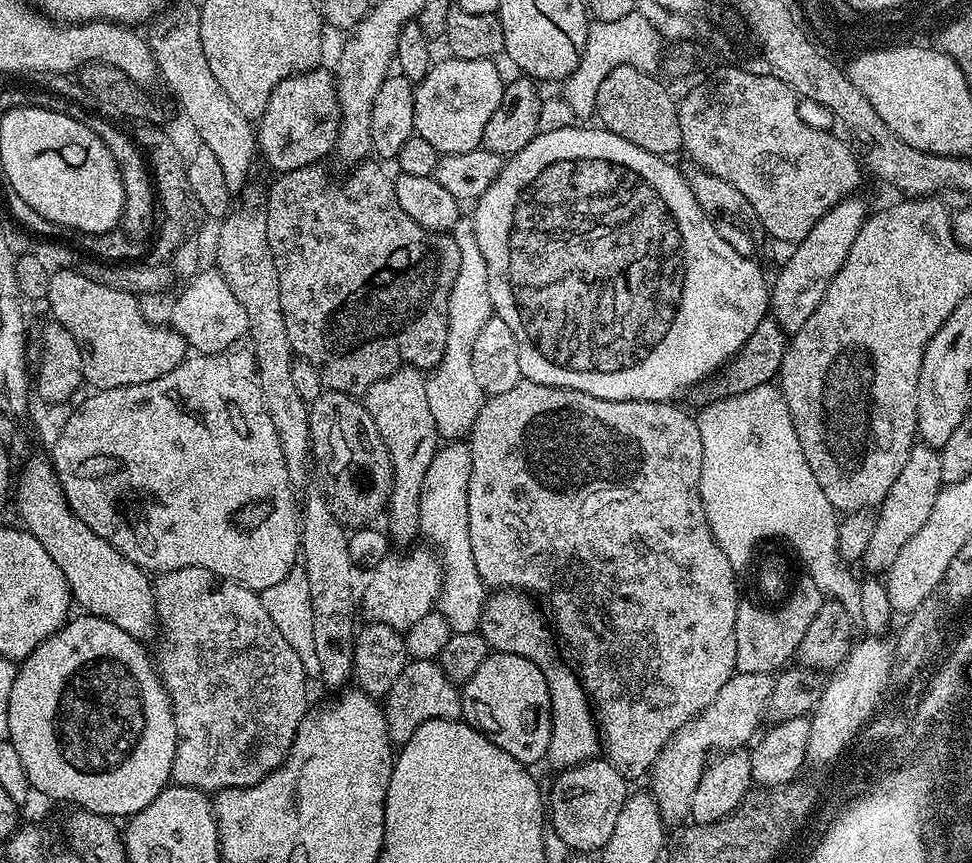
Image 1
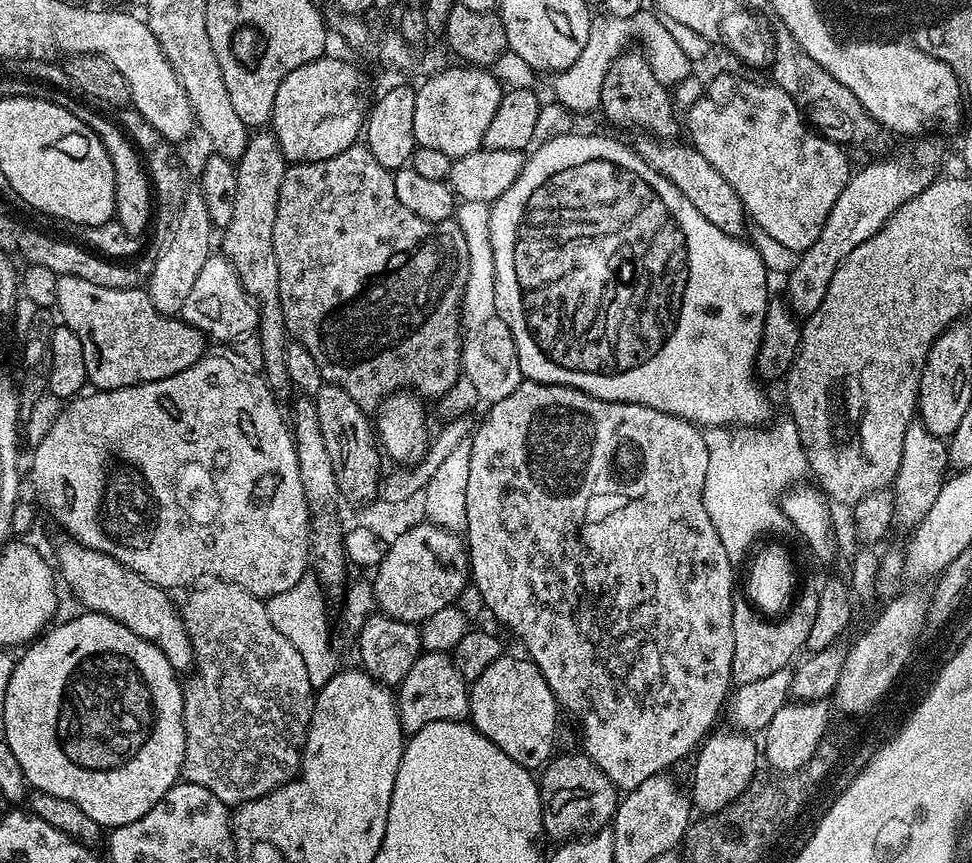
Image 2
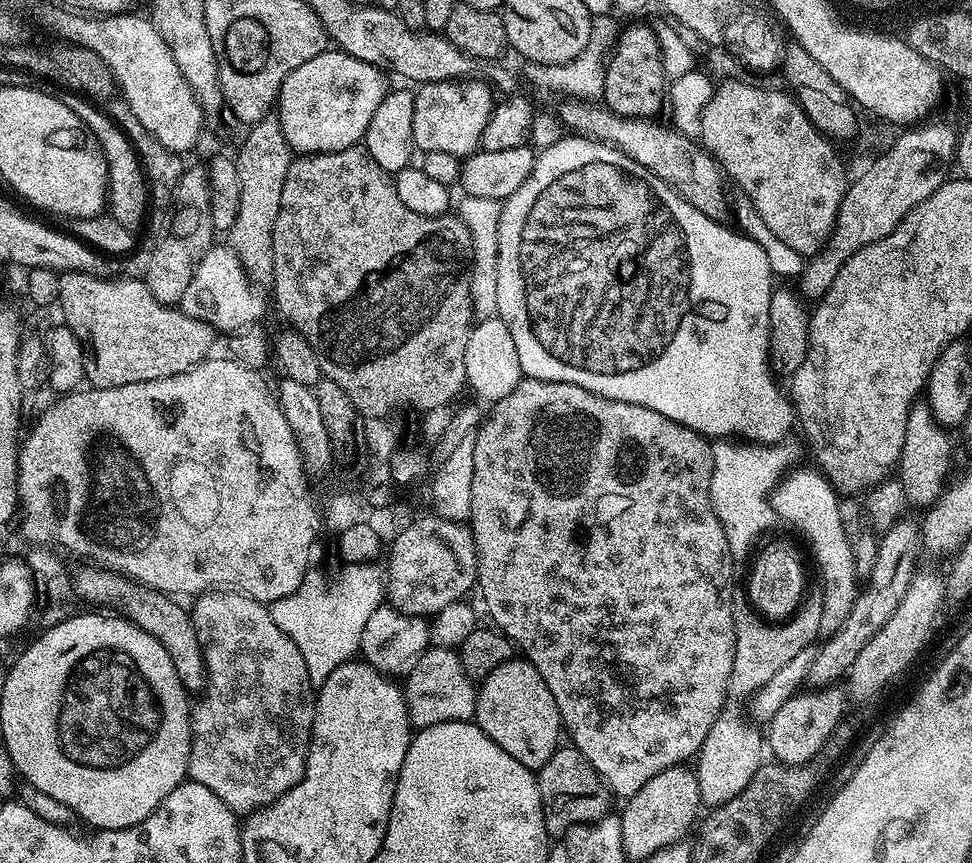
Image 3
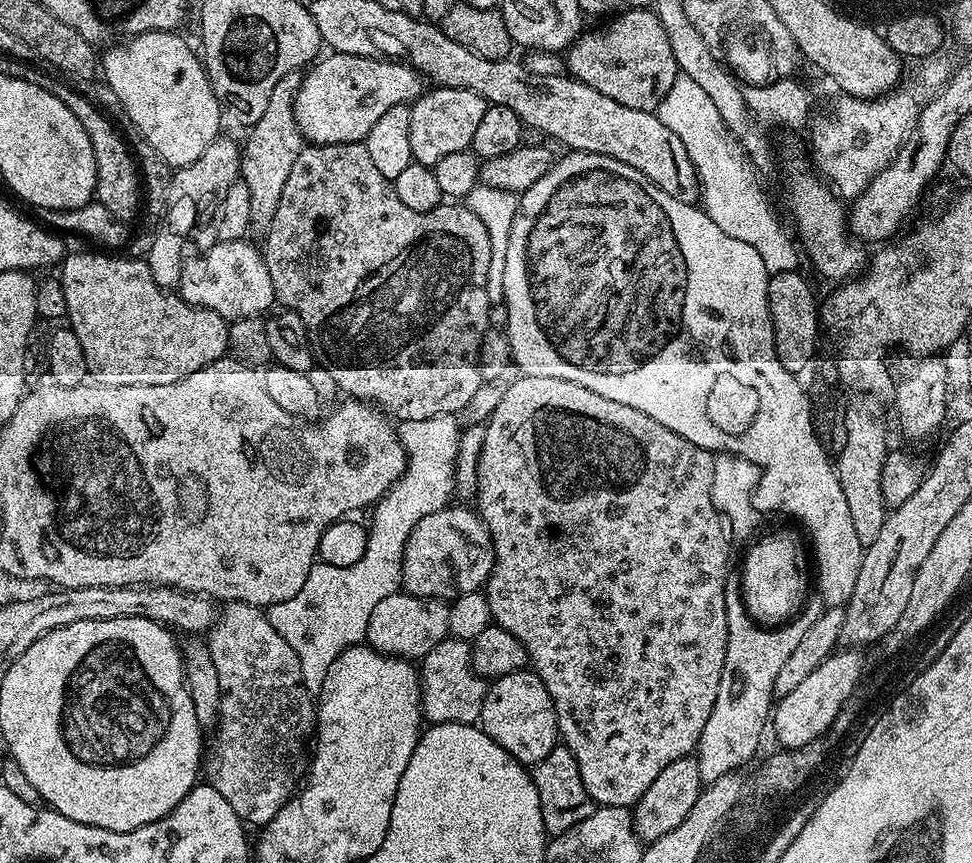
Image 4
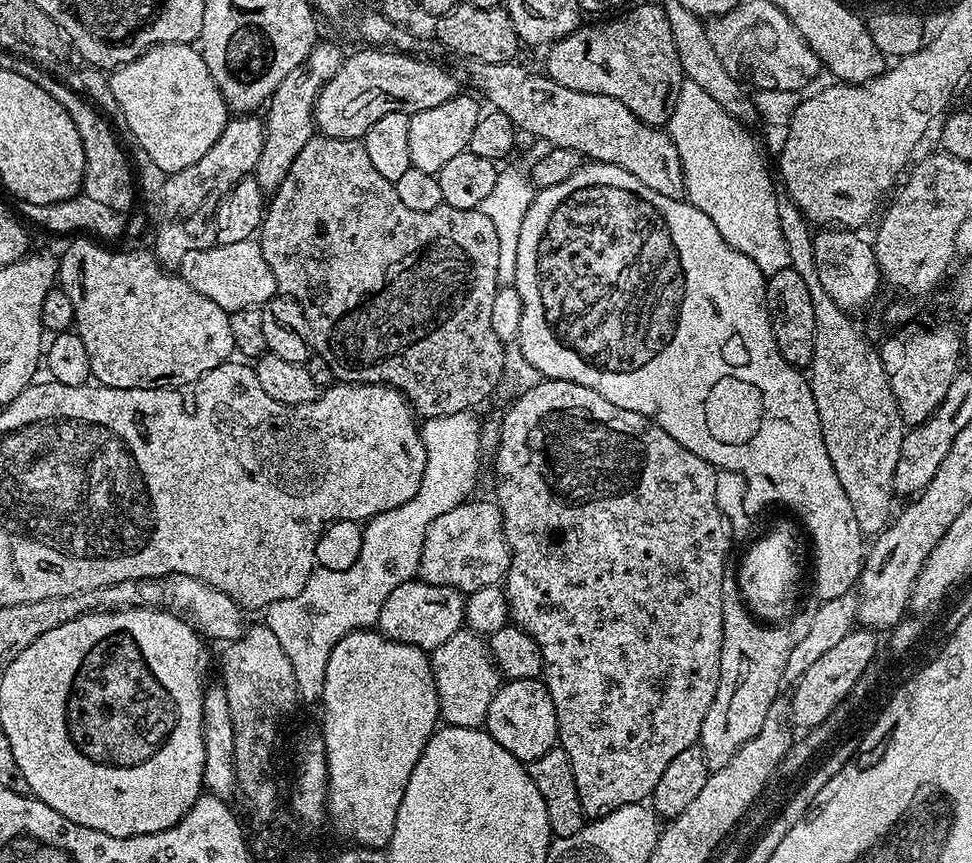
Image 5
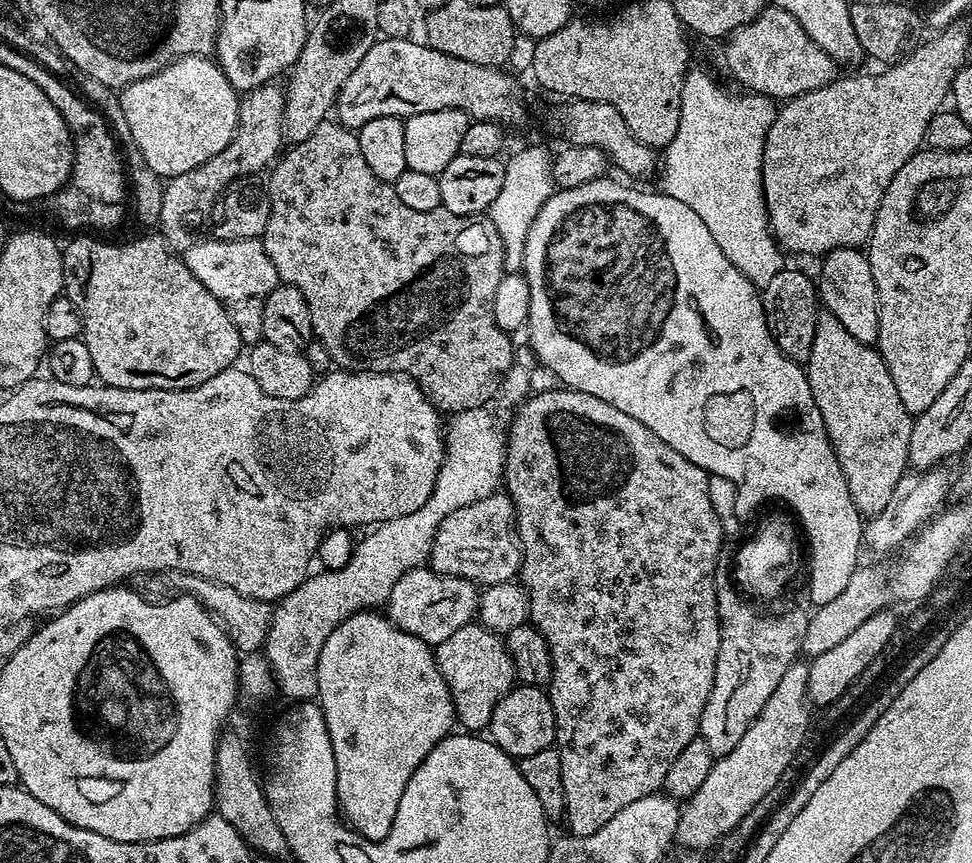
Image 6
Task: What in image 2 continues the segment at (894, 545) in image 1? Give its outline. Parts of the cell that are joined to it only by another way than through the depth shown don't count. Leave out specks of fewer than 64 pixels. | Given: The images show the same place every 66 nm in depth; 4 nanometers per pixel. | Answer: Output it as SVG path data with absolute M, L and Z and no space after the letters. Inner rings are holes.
M922 423L911 424L906 430L906 438L902 438L902 462L894 481L895 523L907 530L915 529L922 518L930 514L930 506L934 506L934 501L938 499L949 472L947 443L941 437L930 434Z

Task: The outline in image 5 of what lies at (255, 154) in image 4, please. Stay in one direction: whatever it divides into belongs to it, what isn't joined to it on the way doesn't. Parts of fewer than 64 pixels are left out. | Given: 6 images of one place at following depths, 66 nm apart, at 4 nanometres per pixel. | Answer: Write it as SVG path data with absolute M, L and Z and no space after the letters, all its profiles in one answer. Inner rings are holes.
M318 42L310 50L300 67L290 70L282 82L278 82L278 90L274 90L272 99L266 105L268 116L264 120L264 145L262 154L254 162L254 175L258 186L265 194L276 192L282 186L282 178L290 174L290 166L294 166L294 158L298 158L298 150L306 146L306 142L314 135L314 117L316 115L316 99L324 89L324 81L334 78L346 59L336 44Z

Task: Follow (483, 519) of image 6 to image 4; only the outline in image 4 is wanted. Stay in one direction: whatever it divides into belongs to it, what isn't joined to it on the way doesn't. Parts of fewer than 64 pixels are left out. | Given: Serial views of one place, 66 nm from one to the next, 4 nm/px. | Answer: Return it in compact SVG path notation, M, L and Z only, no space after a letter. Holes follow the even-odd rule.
M449 506L442 510L434 510L434 514L426 514L409 534L404 547L400 582L403 591L408 592L411 596L451 602L457 596L477 591L485 583L487 576L491 574L496 555L492 549L492 539L486 530L484 521L480 519L479 511L473 510L471 507L468 509L468 506L460 507L464 508Z

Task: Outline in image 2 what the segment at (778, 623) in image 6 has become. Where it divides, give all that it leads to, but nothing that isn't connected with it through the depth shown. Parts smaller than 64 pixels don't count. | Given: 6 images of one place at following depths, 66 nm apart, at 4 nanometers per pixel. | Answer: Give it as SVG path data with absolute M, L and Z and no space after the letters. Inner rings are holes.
M805 587L802 594L796 597L796 601L795 611L783 617L782 622L778 624L750 610L750 606L746 606L746 598L743 594L733 595L734 666L732 667L732 679L737 685L749 684L760 678L766 678L766 674L774 674L774 670L789 667L793 663L791 660L795 661L801 655L800 647L803 649L807 645L810 630L814 626L814 618L818 618L820 588ZM716 730L711 733L699 745L695 753L696 765L692 768L692 788L690 787L690 799L695 811L700 814L717 812L723 808L729 808L750 786L750 782L758 775L756 768L756 756L758 760L758 744L751 735L739 730L727 730L720 732Z

